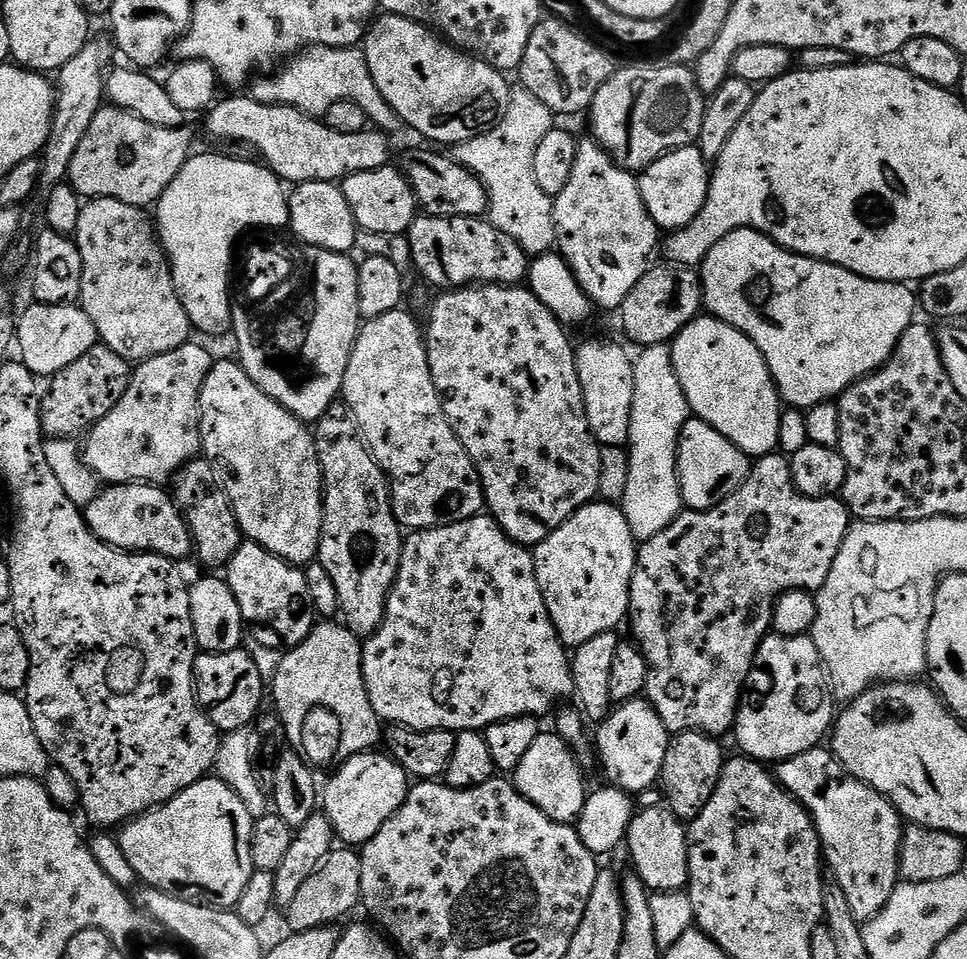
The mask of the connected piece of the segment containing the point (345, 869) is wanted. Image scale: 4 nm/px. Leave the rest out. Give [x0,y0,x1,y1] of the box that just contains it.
[286,846,362,933]

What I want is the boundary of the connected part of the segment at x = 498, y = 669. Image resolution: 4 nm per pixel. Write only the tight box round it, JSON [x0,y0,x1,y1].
[362,514,574,734]

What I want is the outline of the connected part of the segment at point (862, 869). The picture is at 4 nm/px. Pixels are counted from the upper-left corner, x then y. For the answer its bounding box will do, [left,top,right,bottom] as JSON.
[774,746,905,922]

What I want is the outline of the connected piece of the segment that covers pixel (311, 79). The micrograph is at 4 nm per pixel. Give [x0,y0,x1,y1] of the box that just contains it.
[250,44,402,134]

